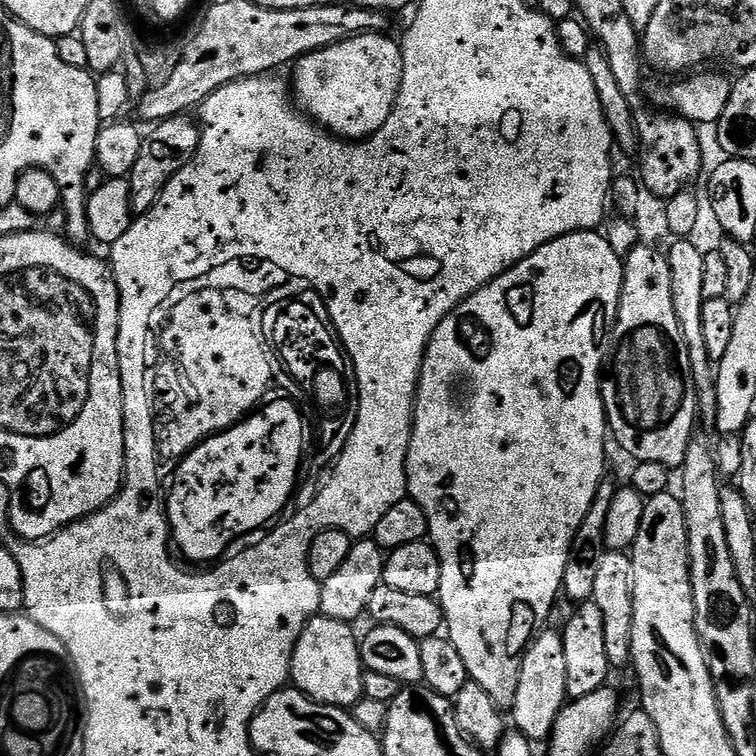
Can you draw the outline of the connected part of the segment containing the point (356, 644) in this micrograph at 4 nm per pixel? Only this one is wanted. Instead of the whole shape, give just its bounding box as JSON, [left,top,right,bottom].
[291,614,364,709]

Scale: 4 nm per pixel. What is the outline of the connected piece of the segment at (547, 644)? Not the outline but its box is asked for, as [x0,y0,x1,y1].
[510,631,568,742]

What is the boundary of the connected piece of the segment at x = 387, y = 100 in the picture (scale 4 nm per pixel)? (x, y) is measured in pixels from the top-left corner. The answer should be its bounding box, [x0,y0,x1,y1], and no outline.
[294,32,404,142]

